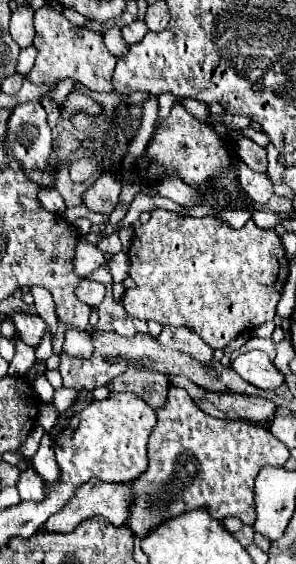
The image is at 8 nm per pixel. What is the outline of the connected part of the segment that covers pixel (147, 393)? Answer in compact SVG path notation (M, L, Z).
M128 367L122 375L112 379L108 385L110 393L130 391L148 403L154 411L162 409L168 397L168 377L158 371L144 371L138 367Z

